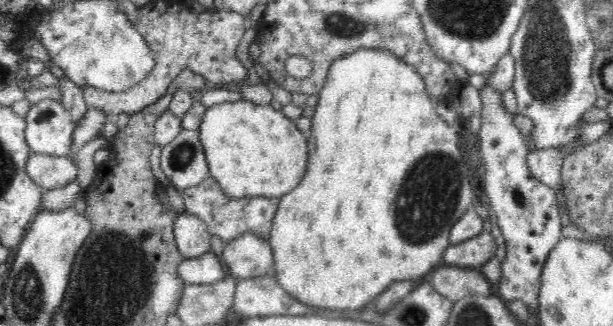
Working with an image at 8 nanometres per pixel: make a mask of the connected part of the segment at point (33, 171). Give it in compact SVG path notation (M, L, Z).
M31 153L26 171L43 191L64 187L76 179L77 167L73 156L49 156Z

